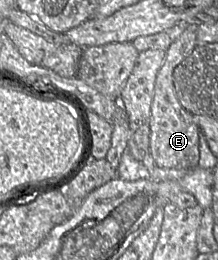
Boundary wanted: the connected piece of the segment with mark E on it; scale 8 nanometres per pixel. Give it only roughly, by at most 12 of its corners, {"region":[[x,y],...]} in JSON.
{"region":[[186,25],[159,69],[149,152],[160,168],[194,169],[202,133],[173,71],[197,45]]}

